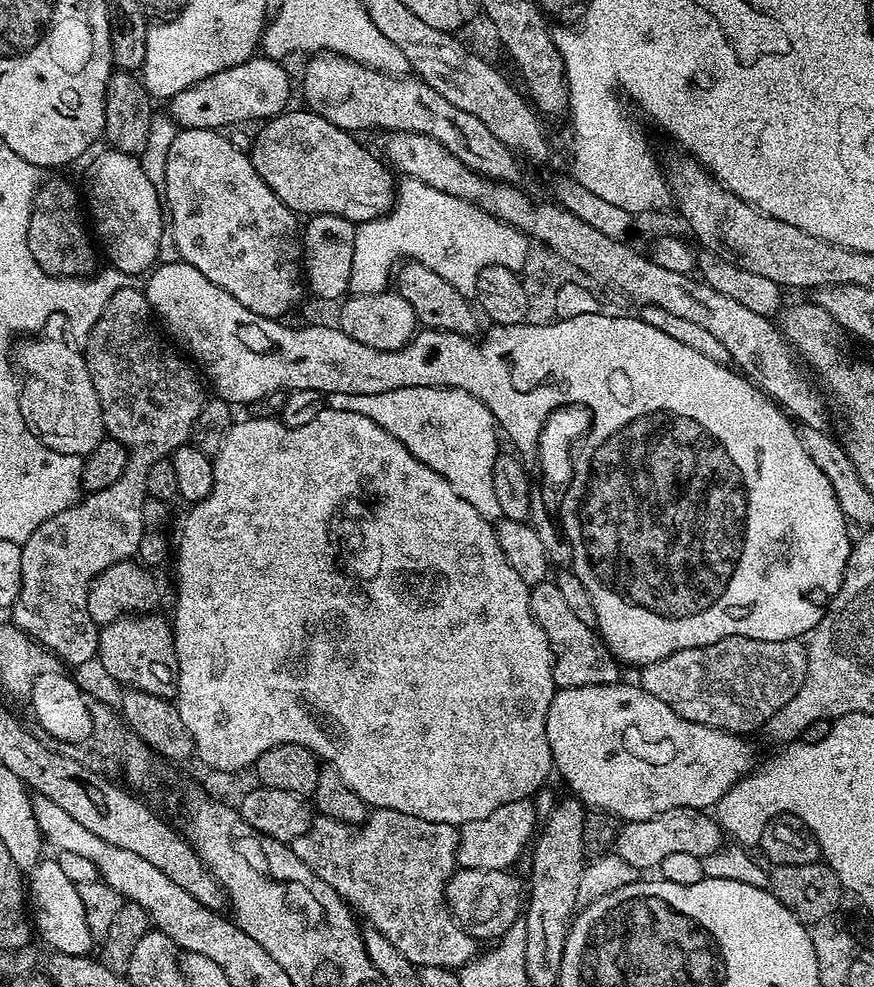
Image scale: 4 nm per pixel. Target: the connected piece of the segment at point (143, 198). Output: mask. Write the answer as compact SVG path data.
M104 150L90 166L90 198L86 200L95 237L108 247L108 260L113 264L109 265L128 276L147 273L157 263L160 243L166 240L166 212L160 192L140 162L125 152Z

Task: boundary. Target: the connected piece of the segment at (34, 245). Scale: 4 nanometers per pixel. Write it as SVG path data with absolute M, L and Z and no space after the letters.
M45 179L36 190L36 197L32 199L28 245L34 262L38 262L46 274L84 278L97 267L96 252L92 249L94 240L85 213L80 213L80 202L82 206L82 196L80 200L79 194L64 180Z

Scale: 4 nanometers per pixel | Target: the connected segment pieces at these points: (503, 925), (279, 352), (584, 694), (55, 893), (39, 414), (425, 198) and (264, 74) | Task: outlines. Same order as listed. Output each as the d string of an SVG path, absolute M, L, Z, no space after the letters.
M457 867L448 879L448 884L444 887L444 897L448 900L448 909L452 912L452 917L462 925L464 931L475 936L477 941L495 941L497 938L508 936L510 926L514 926L521 919L526 908L526 888L520 885L520 880L508 870L474 870L473 868Z
M183 262L175 263L164 265L161 263L147 273L148 305L152 307L155 319L163 325L166 332L168 327L167 335L181 349L188 348L187 355L195 361L198 368L200 363L199 371L203 373L206 380L208 375L208 380L216 391L213 393L219 399L228 401L229 405L248 406L272 391L297 388L314 390L321 394L386 394L386 390L414 386L457 388L466 390L474 394L474 398L481 400L492 411L499 431L507 437L509 434L530 434L534 428L541 426L544 412L550 411L552 404L561 402L592 404L592 408L596 410L596 424L590 441L590 455L582 461L582 466L576 475L576 484L566 485L564 505L560 508L560 520L564 523L564 536L572 547L571 571L576 573L582 586L586 586L586 594L590 594L590 602L594 606L595 629L604 639L606 647L612 651L612 655L625 665L653 664L672 652L706 646L710 642L718 642L722 638L731 636L758 638L766 642L804 638L824 617L825 608L838 594L848 556L854 547L853 541L851 539L848 541L850 524L845 520L838 506L838 498L834 498L834 490L830 482L826 482L826 474L822 474L822 470L814 466L810 454L806 454L797 425L781 405L768 397L765 392L760 391L739 371L718 362L710 362L710 358L702 358L698 350L690 350L682 346L682 342L674 342L674 338L662 334L662 330L654 330L654 326L646 326L646 322L642 322L635 315L603 316L600 310L593 310L590 314L578 314L578 318L569 320L558 318L553 324L527 322L501 324L489 327L488 337L480 341L457 332L441 332L434 328L424 328L417 331L405 348L387 352L374 350L374 346L366 346L350 338L350 334L346 334L338 326L327 328L324 324L312 324L309 328L291 328L290 325L284 324L288 322L281 322L271 316L254 314L254 310L246 310L246 306L242 306L242 302L238 302L234 294L210 282L210 278L206 278L194 266Z
M621 682L618 684L599 684L598 686L578 686L577 688L557 690L550 702L550 710L546 714L546 738L550 742L555 771L558 776L560 772L561 778L568 783L567 791L589 809L611 812L613 816L624 822L645 820L675 808L711 809L722 798L722 794L726 794L726 790L730 790L730 786L734 786L743 776L749 775L754 768L752 765L752 748L747 744L749 742L747 739L735 736L732 732L723 732L717 728L702 726L698 722L690 722L686 718L674 714L674 710L670 710L670 706L666 706L666 702L654 698L654 694L646 694L646 690L636 682L632 682L632 684Z
M54 858L41 859L40 863L31 869L28 878L28 896L32 922L38 936L55 952L70 954L71 956L87 955L94 944L94 937L86 924L85 910L82 900L78 896L76 884L63 873Z
M40 338L21 339L14 348L14 364L22 377L19 381L22 418L50 450L81 458L89 456L94 446L106 439L102 408L94 382L90 382L90 370L86 370L84 357L77 349L75 352L60 340L36 339Z
M404 178L399 181L396 203L391 210L359 225L352 245L354 258L349 293L361 296L385 291L393 279L394 265L407 258L434 270L434 274L446 278L446 282L460 292L472 294L478 274L486 266L497 264L519 273L525 266L530 240L517 228L503 224L476 204L434 190L421 180Z
M256 54L238 66L218 70L218 74L210 74L190 85L186 94L171 97L172 116L180 123L181 129L228 130L224 128L231 124L244 124L247 120L267 122L289 107L292 80L284 66L281 61L269 60L263 54Z

